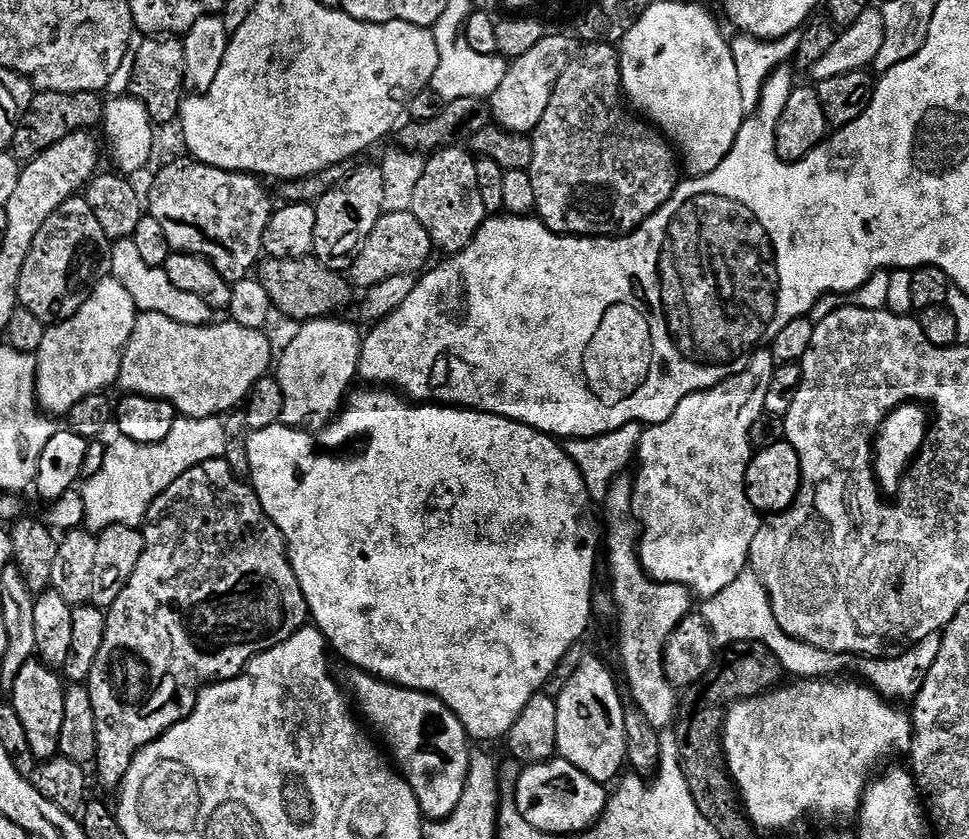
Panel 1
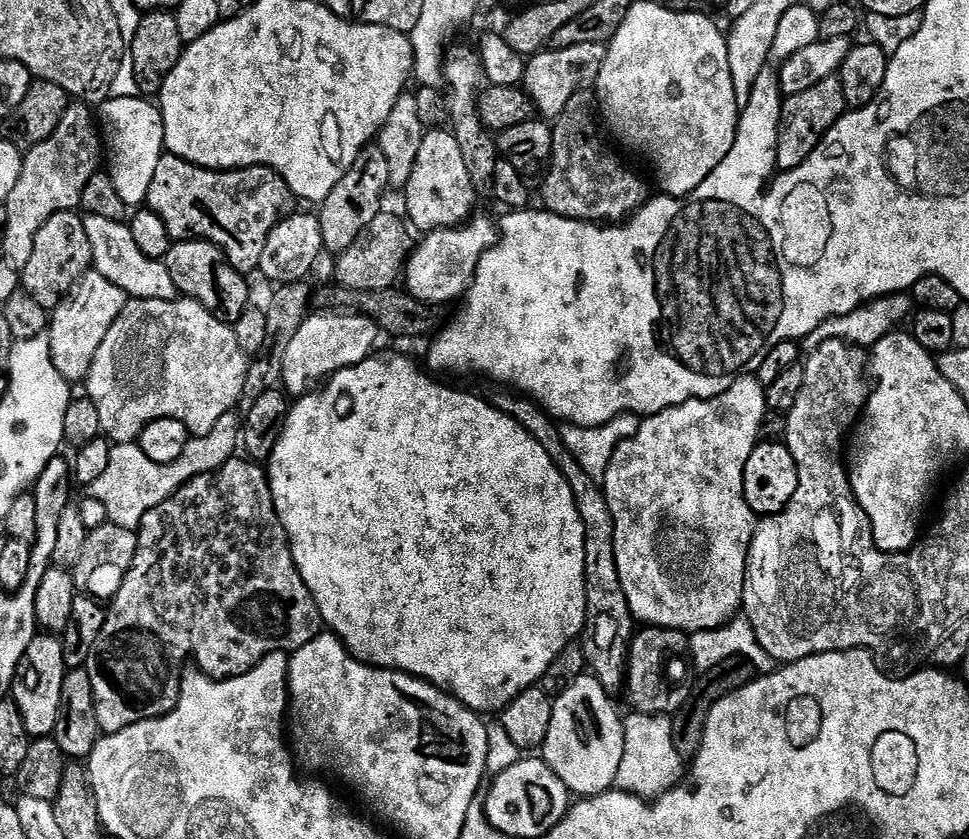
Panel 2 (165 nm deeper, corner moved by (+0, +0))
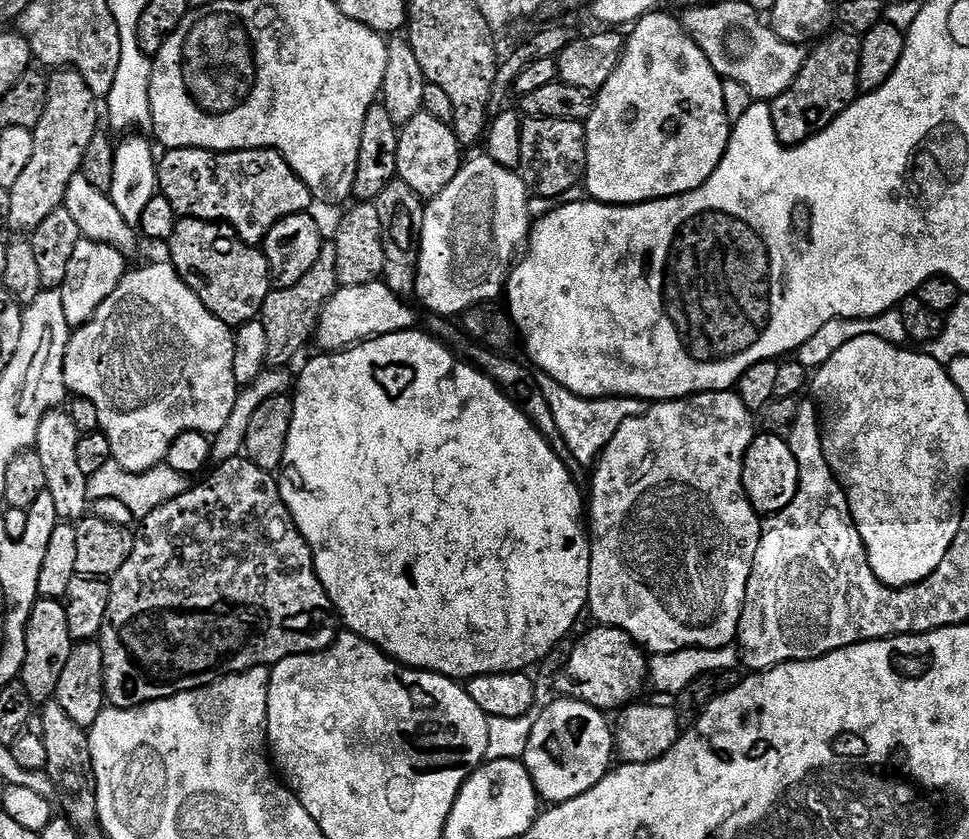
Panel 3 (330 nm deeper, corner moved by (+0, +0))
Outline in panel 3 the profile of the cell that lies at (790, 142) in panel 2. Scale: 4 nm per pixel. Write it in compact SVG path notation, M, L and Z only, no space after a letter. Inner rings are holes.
M832 30L812 49L813 52L805 55L798 78L770 104L776 138L785 146L800 144L815 136L847 110L858 96L860 37L855 32Z

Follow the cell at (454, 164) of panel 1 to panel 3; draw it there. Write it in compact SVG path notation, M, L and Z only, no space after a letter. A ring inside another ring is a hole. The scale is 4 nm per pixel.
M423 110L410 118L410 122L403 124L399 133L397 177L404 180L406 186L410 186L410 190L414 190L425 201L430 201L442 194L450 182L454 182L460 169L462 149L456 141L456 135L449 125L438 122L438 118Z

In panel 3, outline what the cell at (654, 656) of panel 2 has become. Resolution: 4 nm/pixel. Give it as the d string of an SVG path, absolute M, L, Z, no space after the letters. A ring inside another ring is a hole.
M592 626L577 642L568 661L556 672L557 697L589 704L605 714L623 710L637 699L650 680L650 660L645 649L622 630Z

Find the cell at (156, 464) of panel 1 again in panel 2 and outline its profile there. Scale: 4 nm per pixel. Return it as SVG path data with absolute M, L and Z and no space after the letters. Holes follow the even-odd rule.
M235 411L222 414L210 434L192 436L186 450L182 450L182 458L169 464L150 462L150 458L142 454L139 443L117 444L112 448L107 469L90 487L91 499L106 506L106 514L111 523L123 528L139 529L142 518L146 518L150 510L166 502L180 487L194 478L218 470L226 461L237 455L241 444L242 420Z

